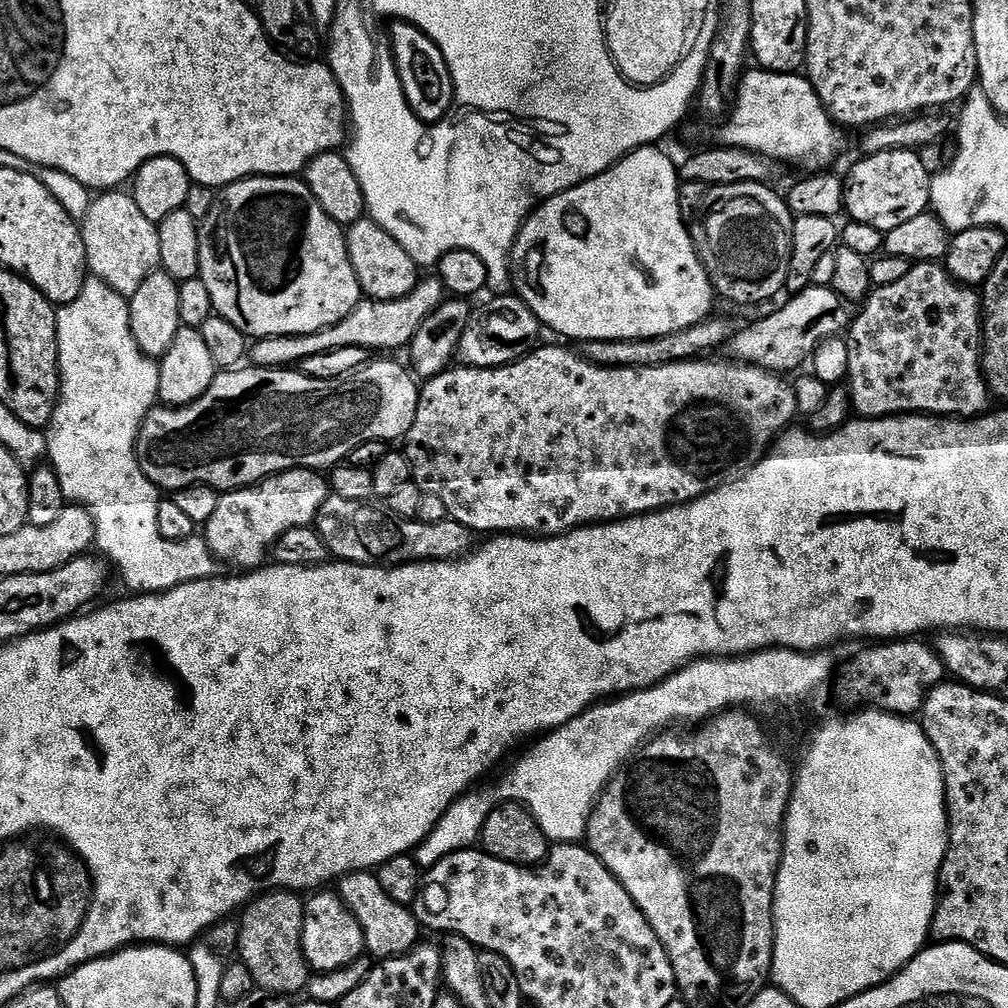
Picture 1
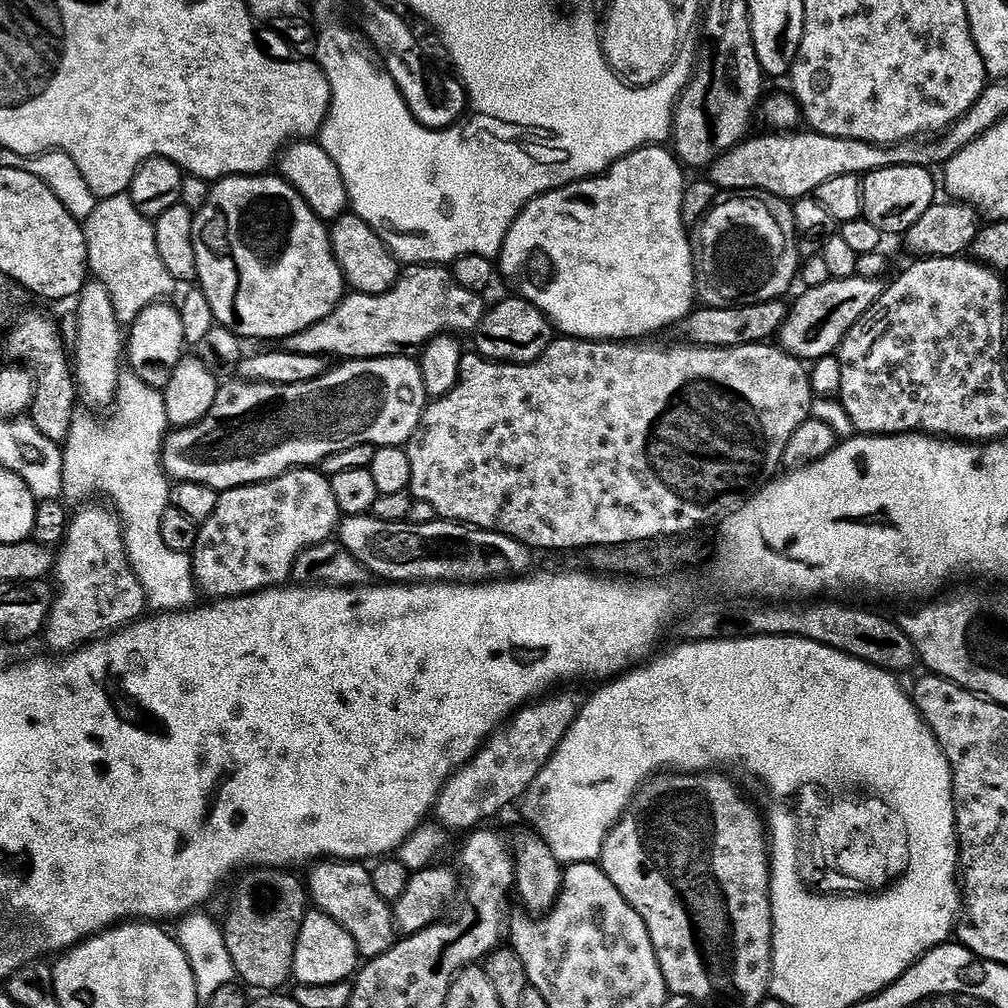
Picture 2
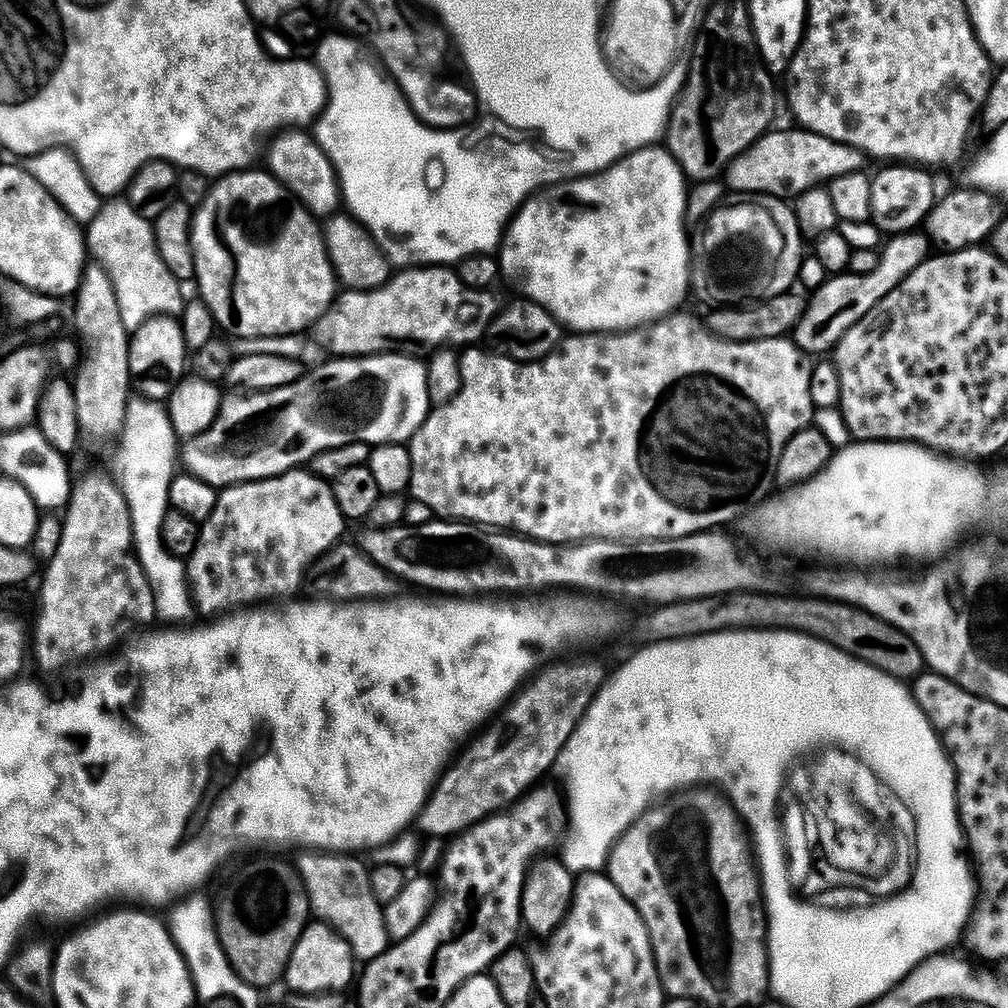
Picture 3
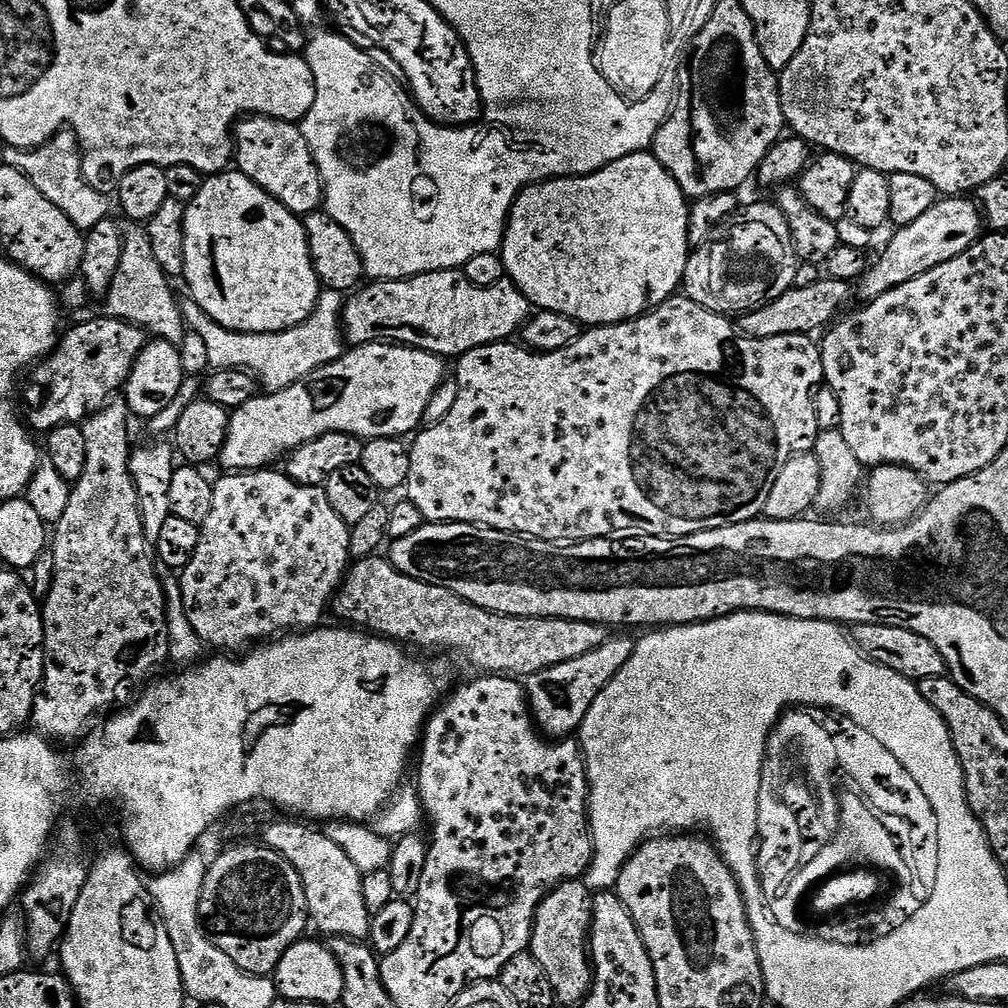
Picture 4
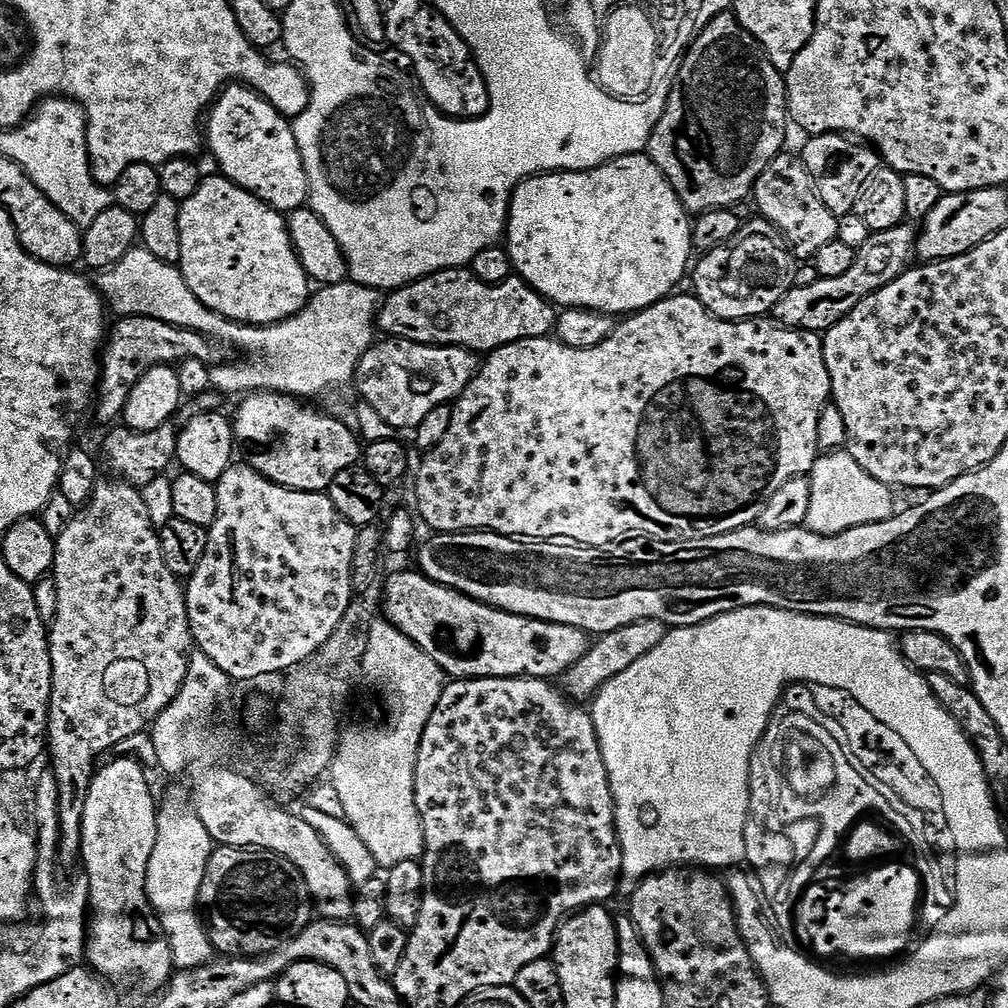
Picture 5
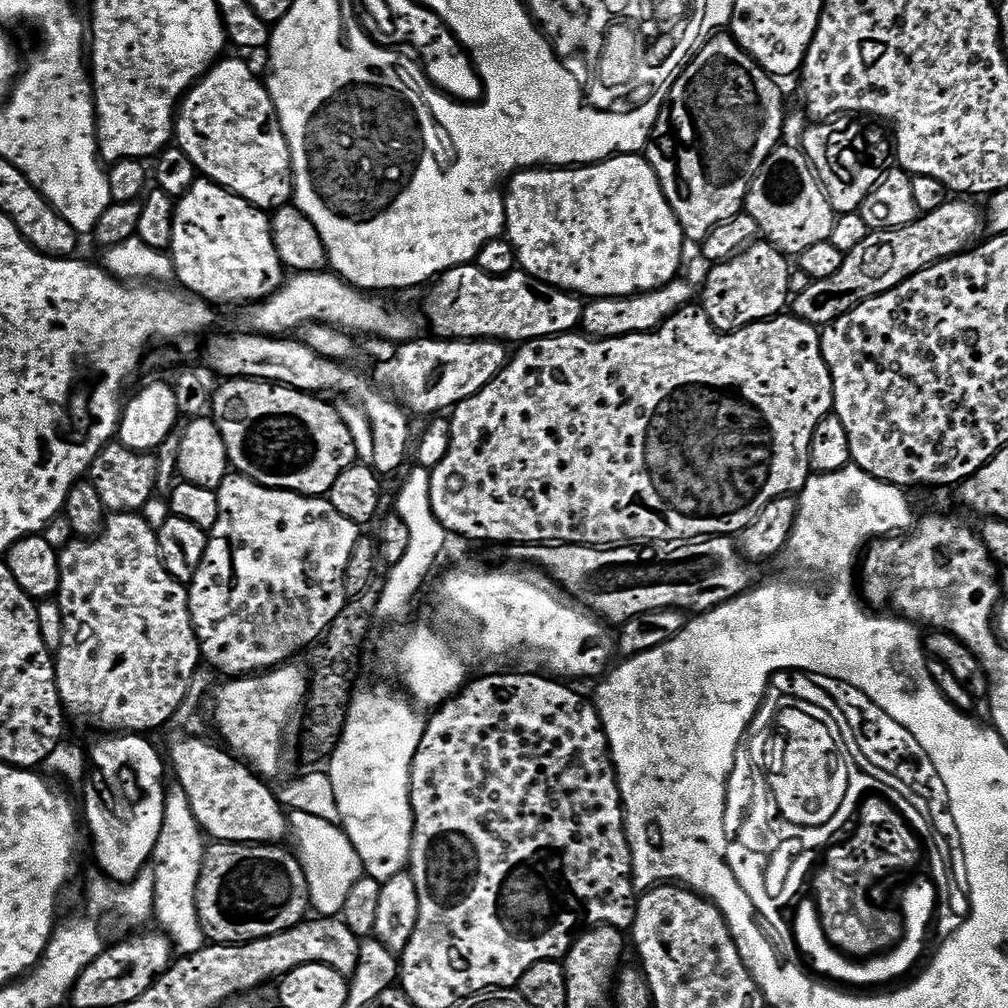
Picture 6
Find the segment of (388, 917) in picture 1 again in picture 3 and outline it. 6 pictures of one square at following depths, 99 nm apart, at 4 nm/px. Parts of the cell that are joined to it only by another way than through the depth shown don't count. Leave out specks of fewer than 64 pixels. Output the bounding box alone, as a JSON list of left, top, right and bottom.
[298,850,390,962]

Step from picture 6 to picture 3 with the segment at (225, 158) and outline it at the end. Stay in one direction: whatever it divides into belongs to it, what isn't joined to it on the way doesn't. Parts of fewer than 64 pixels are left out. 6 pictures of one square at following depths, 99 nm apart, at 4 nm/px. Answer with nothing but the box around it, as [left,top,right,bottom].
[266,130,342,218]

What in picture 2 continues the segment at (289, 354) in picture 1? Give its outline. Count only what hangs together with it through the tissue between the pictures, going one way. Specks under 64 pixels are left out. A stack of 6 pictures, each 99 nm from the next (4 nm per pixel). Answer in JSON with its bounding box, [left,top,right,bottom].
[282,266,486,361]

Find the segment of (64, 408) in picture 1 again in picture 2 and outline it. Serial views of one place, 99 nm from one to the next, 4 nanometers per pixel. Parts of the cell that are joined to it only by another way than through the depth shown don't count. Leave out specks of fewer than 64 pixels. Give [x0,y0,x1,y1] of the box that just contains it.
[63,378,198,613]

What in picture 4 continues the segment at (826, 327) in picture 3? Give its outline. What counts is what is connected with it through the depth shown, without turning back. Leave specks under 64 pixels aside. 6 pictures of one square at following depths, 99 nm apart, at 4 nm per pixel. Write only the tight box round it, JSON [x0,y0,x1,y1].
[859,198,982,301]

